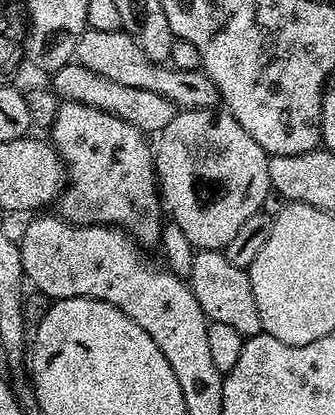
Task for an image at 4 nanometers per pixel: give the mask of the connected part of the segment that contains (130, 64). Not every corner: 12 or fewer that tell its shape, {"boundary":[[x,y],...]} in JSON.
{"boundary":[[88,28],[75,63],[110,82],[154,90],[177,109],[216,108],[203,70],[155,64],[137,37]]}

